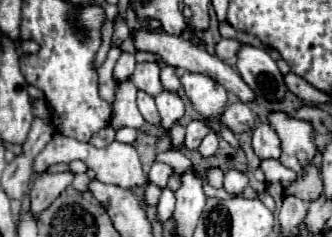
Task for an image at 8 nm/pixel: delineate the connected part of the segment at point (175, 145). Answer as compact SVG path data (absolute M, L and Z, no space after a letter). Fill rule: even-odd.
M174 124L172 128L170 128L170 148L172 150L178 150L180 146L182 146L182 142L184 142L185 138L185 128L182 124Z

